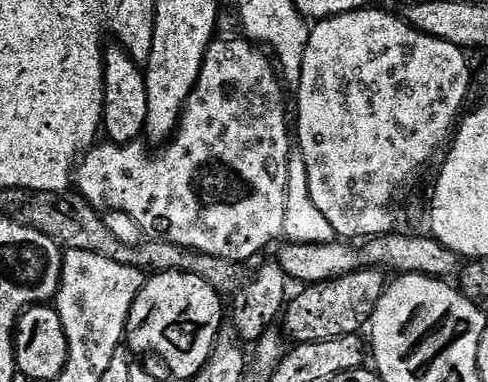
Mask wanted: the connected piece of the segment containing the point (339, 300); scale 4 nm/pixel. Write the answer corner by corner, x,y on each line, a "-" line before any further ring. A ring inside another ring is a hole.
379,268
354,270
352,274
342,274
339,278
329,279
328,282
304,285
300,289
303,291
296,298
294,295
286,305
281,315
282,329
286,337
295,344
359,334
377,308
388,285
388,275

